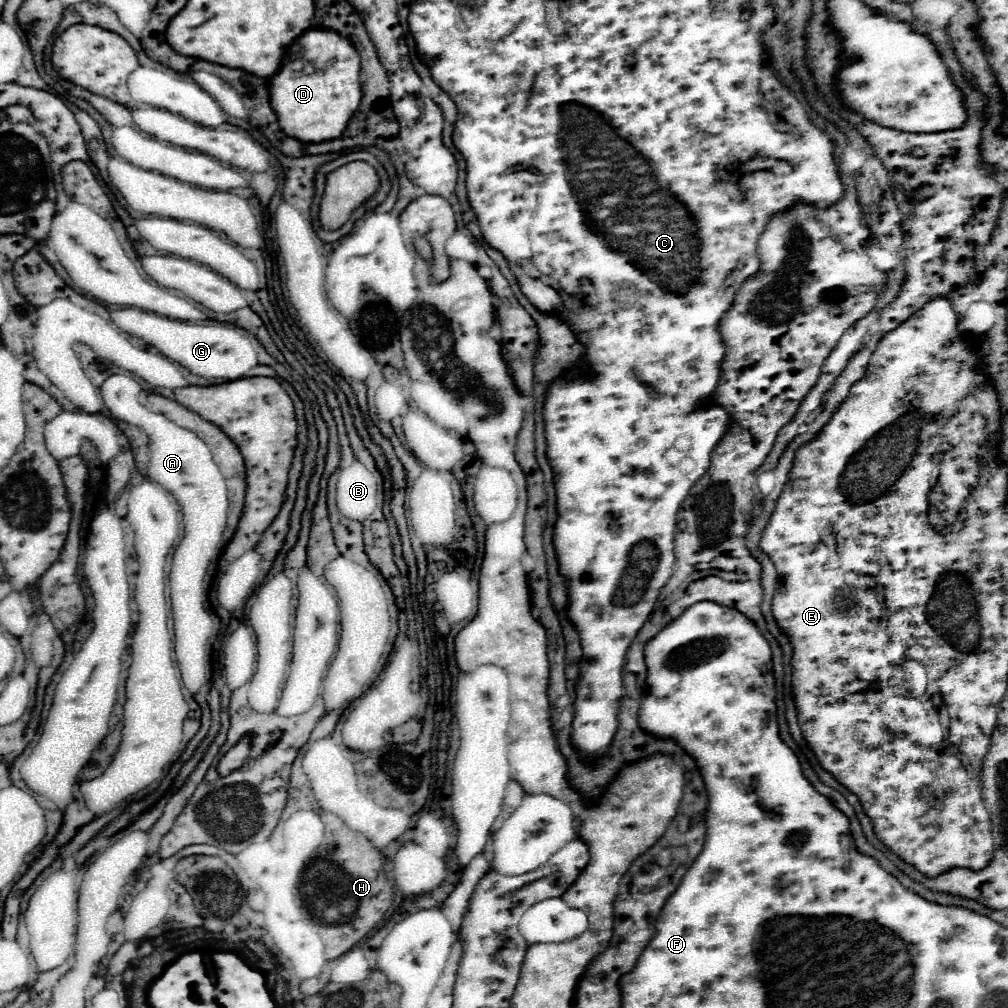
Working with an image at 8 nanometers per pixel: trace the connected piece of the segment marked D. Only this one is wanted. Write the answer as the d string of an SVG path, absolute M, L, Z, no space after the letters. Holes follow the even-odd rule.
M310 28L292 44L298 44L296 58L292 60L292 46L290 46L284 56L282 68L270 78L270 104L278 116L278 124L284 130L284 134L300 142L334 140L344 132L350 116L356 112L362 98L360 54L350 44L348 38L332 30ZM310 46L318 50L308 52ZM310 58L324 62L326 68L322 64L318 66L310 64L308 62Z

